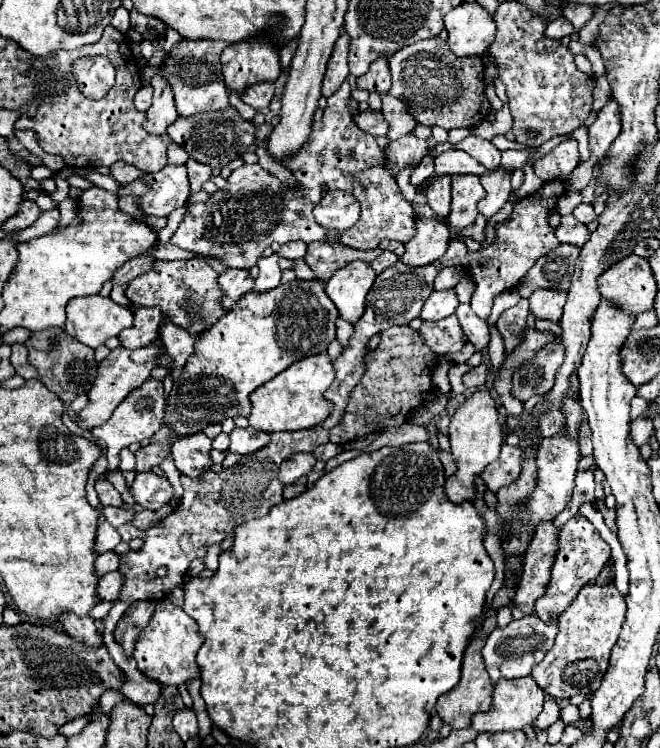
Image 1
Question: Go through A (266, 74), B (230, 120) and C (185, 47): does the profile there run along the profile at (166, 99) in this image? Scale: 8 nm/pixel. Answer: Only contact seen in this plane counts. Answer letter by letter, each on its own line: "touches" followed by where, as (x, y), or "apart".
A: apart
B: touches (171, 124)
C: touches (171, 91)

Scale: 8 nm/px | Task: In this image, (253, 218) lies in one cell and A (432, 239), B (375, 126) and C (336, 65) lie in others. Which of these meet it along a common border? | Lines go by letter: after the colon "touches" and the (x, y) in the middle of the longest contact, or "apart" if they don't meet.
A: touches (414, 229)
B: touches (361, 128)
C: touches (337, 89)

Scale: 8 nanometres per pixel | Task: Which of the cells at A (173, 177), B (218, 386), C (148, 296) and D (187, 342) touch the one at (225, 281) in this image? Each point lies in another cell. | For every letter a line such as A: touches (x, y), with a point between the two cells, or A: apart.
A: apart
B: touches (237, 300)
C: touches (221, 292)
D: apart

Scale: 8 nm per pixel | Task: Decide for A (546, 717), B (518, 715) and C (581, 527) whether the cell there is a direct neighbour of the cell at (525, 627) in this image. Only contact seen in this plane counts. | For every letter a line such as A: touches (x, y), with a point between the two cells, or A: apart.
A: apart
B: touches (511, 678)
C: touches (543, 620)

